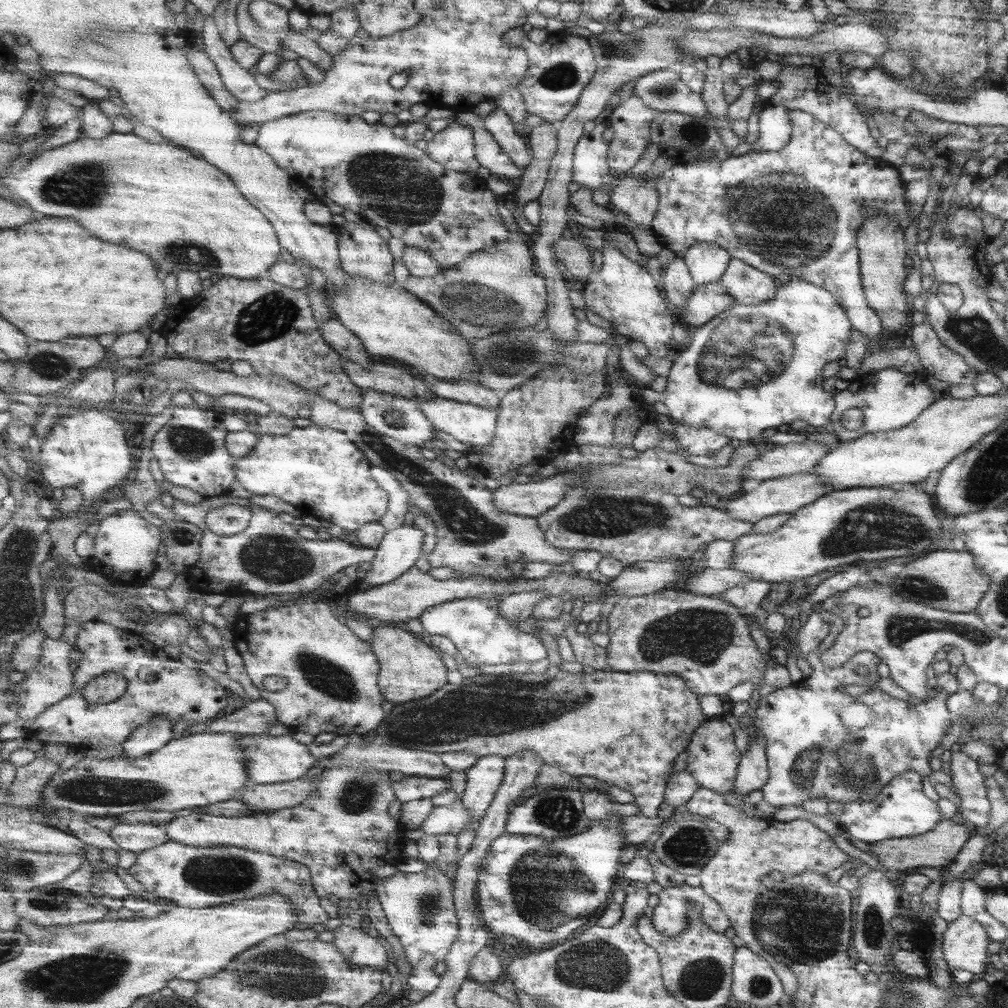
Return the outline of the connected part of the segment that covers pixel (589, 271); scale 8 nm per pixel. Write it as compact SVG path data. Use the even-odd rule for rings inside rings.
M561 238L555 244L555 254L565 264L571 282L587 284L589 278L595 274L591 246L585 246L581 238Z

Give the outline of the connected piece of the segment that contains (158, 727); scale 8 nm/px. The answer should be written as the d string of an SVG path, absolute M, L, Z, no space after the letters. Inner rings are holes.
M157 716L157 718L149 720L139 730L135 730L135 734L131 734L131 738L123 744L125 754L131 758L141 758L141 756L153 754L153 752L161 750L163 746L171 744L173 742L173 724L175 722L171 722L171 718L167 718L167 716Z

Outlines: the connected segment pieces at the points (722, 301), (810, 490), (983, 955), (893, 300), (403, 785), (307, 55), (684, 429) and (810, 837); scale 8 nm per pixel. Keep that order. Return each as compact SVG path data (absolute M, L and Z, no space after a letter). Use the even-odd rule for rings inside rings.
M723 284L713 286L697 286L695 294L687 300L685 308L677 314L689 324L691 330L707 326L713 318L723 314L727 308L731 308L735 300L723 290Z
M805 474L805 476L789 476L789 478L779 478L779 480L767 480L761 482L753 492L745 492L743 496L729 500L725 506L725 514L731 514L733 518L737 518L739 522L757 522L765 516L773 516L773 514L789 514L789 512L797 512L803 506L809 506L811 502L815 502L815 498L825 496L825 486L817 476Z
M961 914L949 922L943 932L943 960L951 972L963 970L981 978L985 976L985 966L989 962L989 942L985 928L973 918Z
M885 212L873 214L865 218L857 230L857 250L859 250L859 270L861 270L861 286L863 296L871 310L875 310L881 318L881 328L887 332L905 332L905 318L907 318L907 302L901 290L901 284L907 278L907 268L903 260L907 258L907 244L905 234L895 218Z
M407 776L403 782L393 782L393 790L399 802L413 802L447 792L451 790L451 784L447 780L435 780L425 776Z
M287 30L283 34L285 34L285 48L287 50L295 52L299 58L317 66L325 74L329 74L333 70L333 56L329 56L323 48L319 48L319 44L313 38L307 38L303 34L289 34L287 36Z
M673 422L675 428L675 436L679 440L679 444L683 446L683 450L687 450L689 454L697 454L697 456L707 456L709 452L717 452L721 450L725 444L731 442L731 438L709 430L709 428L693 428L689 424L683 422Z
M701 788L697 796L687 804L687 808L693 818L703 818L703 820L709 818L729 828L727 842L721 846L715 858L707 864L707 868L701 872L701 882L703 882L701 886L707 890L707 894L711 894L711 898L715 898L723 906L729 918L729 924L735 930L735 936L743 942L743 946L757 952L763 960L767 960L779 974L783 988L785 988L785 996L793 996L797 990L797 978L791 974L791 970L785 964L777 962L771 954L765 954L765 950L761 948L761 944L757 942L751 930L753 908L755 908L755 900L759 898L759 890L761 890L757 880L761 876L779 876L779 878L783 876L785 878L785 876L801 874L807 870L829 874L833 868L843 864L849 856L835 848L827 832L821 832L817 826L813 826L807 820L775 822L769 818L767 820L749 818L745 812L737 810L735 806L729 806L723 794L707 790L707 788Z

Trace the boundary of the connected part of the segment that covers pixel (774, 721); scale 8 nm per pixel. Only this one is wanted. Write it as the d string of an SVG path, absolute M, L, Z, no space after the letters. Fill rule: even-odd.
M817 648L811 650L803 660L811 668L811 676L799 684L793 684L783 690L775 690L767 694L765 698L755 696L751 700L751 732L757 732L765 740L765 756L767 756L767 768L769 768L769 778L761 786L763 802L773 806L775 810L779 806L789 806L789 804L801 804L803 800L811 798L825 798L831 806L835 804L845 804L845 802L857 802L863 794L871 794L873 798L881 792L883 786L887 786L895 776L899 774L919 774L923 778L929 778L931 772L935 770L935 760L931 758L931 752L941 744L941 740L947 736L947 730L953 730L951 726L955 724L953 714L947 710L947 702L941 704L939 694L931 700L919 702L915 706L909 706L905 700L897 700L887 696L885 692L879 692L875 688L875 682L879 680L877 676L877 664L879 658L875 654L863 652L855 654L843 664L841 668L825 668L819 662L819 652ZM859 668L865 668L867 676L859 676ZM839 686L869 686L871 690L857 696L857 704L865 704L871 708L873 722L861 728L859 732L849 732L847 726L841 722L837 716L835 704L839 702L839 694L833 694L835 688Z

